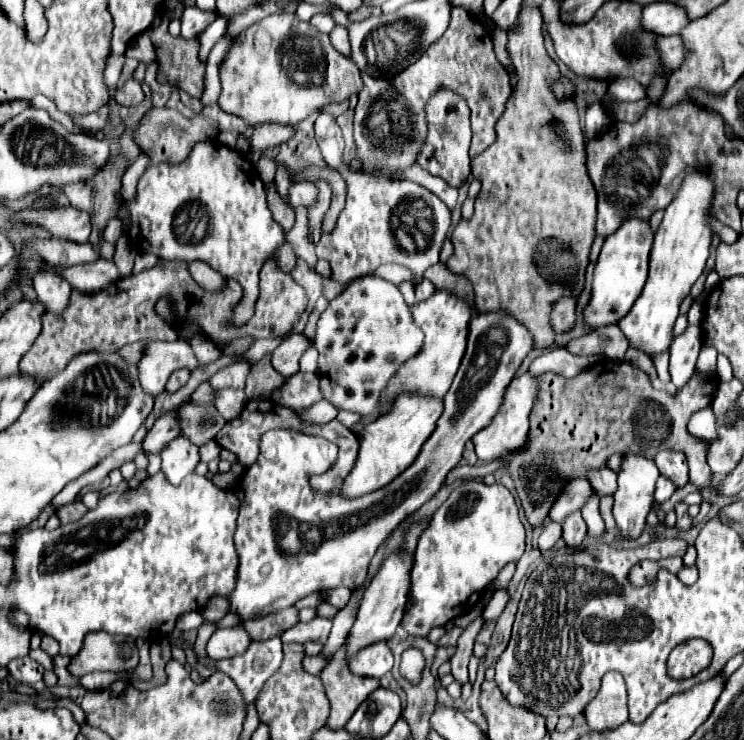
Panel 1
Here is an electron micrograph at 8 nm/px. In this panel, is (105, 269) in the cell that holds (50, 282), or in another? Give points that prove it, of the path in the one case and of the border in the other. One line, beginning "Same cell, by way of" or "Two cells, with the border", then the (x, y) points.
Two cells, with the border (54, 267), (54, 271), (56, 273), (59, 273), (60, 275), (63, 275), (63, 278), (67, 280), (69, 284), (71, 284), (72, 289)

